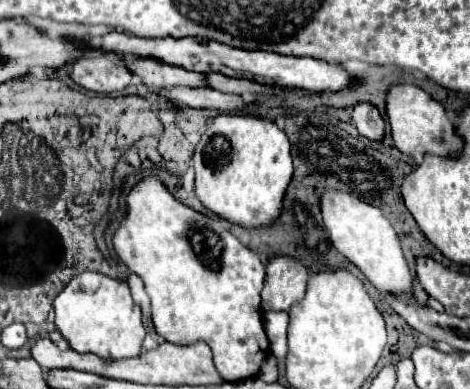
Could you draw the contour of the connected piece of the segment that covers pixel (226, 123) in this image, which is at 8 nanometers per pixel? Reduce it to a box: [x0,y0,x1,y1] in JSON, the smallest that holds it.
[193,115,293,229]

